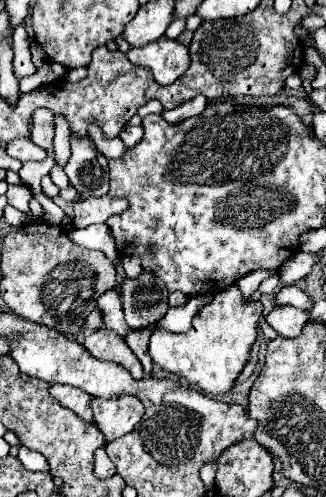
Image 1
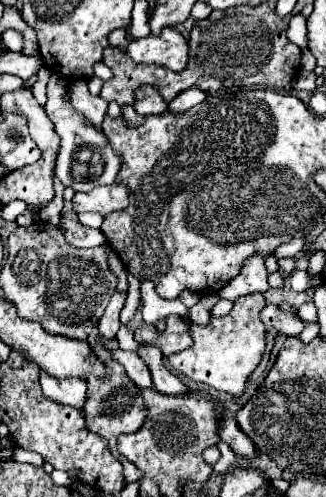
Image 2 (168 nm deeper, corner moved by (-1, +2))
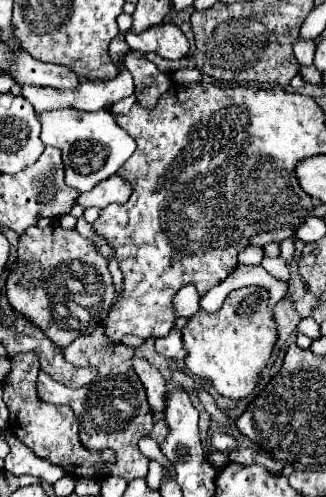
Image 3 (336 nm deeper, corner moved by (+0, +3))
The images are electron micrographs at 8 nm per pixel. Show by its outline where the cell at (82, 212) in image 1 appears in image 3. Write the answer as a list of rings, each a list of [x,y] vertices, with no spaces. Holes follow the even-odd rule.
[[[113,175],[101,183],[97,183],[91,191],[87,193],[81,193],[77,203],[81,207],[99,207],[99,209],[105,209],[107,205],[111,203],[119,203],[123,205],[131,195],[131,185],[121,179],[119,175]]]

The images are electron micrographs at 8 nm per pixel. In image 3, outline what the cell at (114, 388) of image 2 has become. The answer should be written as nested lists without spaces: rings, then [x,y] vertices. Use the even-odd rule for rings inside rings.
[[[97,327],[93,333],[77,337],[69,347],[63,349],[63,355],[65,355],[65,361],[69,361],[73,365],[95,367],[97,377],[81,389],[69,389],[69,387],[61,387],[49,375],[39,373],[39,379],[37,379],[39,399],[45,403],[69,405],[75,411],[75,415],[79,419],[81,443],[87,449],[101,451],[101,449],[109,447],[115,451],[117,461],[115,461],[115,465],[109,467],[107,475],[117,475],[125,481],[133,481],[137,477],[147,477],[149,459],[139,451],[137,441],[151,433],[153,411],[147,405],[143,383],[139,381],[137,373],[133,373],[133,367],[131,367],[133,349],[111,341],[105,335],[105,329]]]

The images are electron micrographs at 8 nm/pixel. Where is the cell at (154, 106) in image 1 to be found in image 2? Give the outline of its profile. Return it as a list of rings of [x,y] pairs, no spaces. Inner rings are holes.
[[[140,84],[134,90],[134,110],[142,116],[148,114],[160,114],[168,108],[168,102],[160,96],[156,86],[152,84]]]

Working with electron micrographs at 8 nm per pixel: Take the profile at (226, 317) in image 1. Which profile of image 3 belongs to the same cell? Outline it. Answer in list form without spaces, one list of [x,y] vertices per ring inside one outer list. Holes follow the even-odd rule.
[[[241,287],[233,291],[217,313],[197,313],[183,327],[183,343],[187,349],[187,369],[209,381],[217,393],[231,399],[245,399],[267,365],[271,349],[277,341],[273,315],[267,307],[269,295],[257,287]]]

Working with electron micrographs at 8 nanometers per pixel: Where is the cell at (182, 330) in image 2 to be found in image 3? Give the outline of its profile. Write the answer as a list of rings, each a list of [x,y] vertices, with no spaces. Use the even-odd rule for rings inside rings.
[[[172,329],[167,337],[155,339],[155,351],[157,351],[159,355],[169,357],[169,359],[181,361],[181,359],[187,355],[187,349],[185,349],[185,345],[183,345],[183,335],[181,335],[181,331]]]

